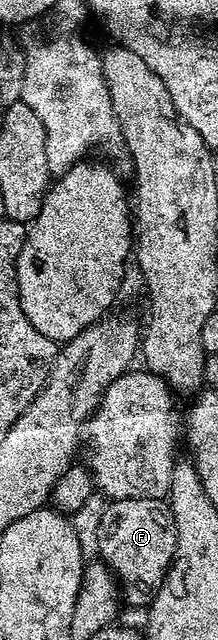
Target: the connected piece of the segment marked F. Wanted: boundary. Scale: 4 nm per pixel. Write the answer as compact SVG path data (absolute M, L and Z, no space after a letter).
M115 499L107 502L98 530L97 554L100 556L101 562L113 572L114 578L124 592L125 602L129 606L147 606L155 593L162 588L162 582L166 579L166 570L170 568L170 562L176 553L177 540L178 530L174 528L174 516L164 506L163 500Z

